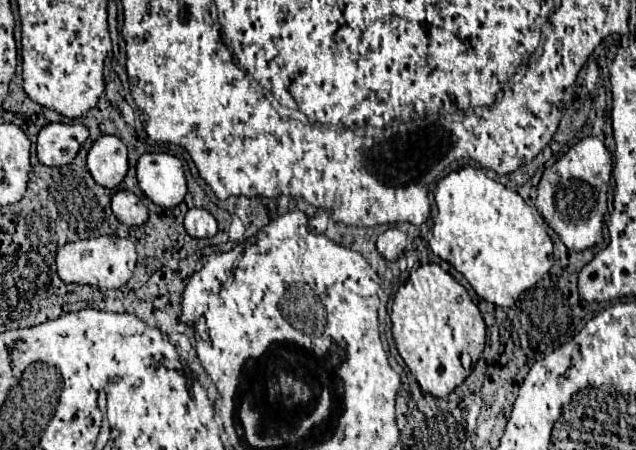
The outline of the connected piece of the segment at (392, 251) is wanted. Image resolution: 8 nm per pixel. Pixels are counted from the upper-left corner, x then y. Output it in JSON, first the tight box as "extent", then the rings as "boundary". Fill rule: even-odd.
{"extent":[376,228,406,260],"boundary":[[[388,228],[384,234],[378,236],[376,248],[386,260],[398,260],[398,256],[406,248],[406,234],[398,228]]]}

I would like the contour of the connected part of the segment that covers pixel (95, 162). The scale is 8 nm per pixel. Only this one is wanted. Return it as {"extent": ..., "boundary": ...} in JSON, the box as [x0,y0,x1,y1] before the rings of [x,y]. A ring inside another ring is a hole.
{"extent":[88,136,128,188],"boundary":[[[100,136],[88,152],[88,170],[104,188],[116,188],[128,172],[128,150],[116,136]]]}

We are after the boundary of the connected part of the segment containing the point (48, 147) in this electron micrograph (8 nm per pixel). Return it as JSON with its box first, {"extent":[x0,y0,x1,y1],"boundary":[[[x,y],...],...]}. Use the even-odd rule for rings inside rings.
{"extent":[38,122,88,166],"boundary":[[[52,122],[38,134],[38,160],[44,166],[66,166],[70,164],[82,144],[88,138],[88,128],[82,124]]]}

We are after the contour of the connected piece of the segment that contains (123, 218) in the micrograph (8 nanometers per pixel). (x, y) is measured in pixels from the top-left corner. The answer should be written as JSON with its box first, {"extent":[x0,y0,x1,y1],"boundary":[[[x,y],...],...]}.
{"extent":[112,192,148,226],"boundary":[[[116,192],[112,196],[112,212],[126,226],[142,226],[148,222],[148,208],[132,192]]]}

